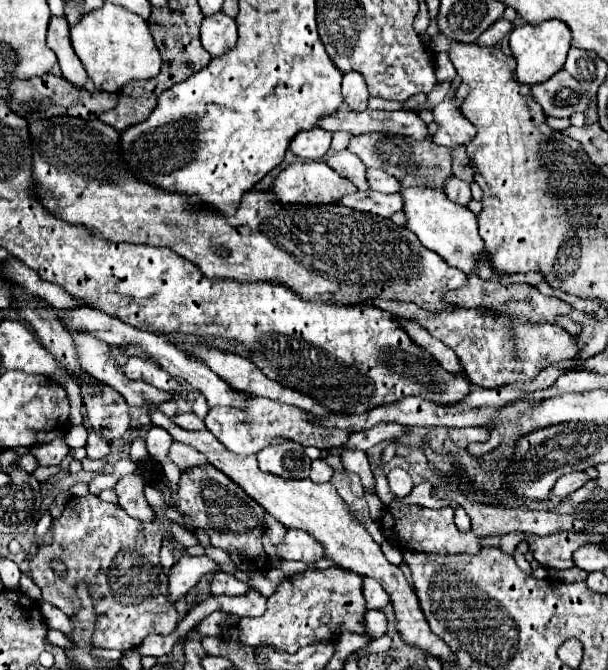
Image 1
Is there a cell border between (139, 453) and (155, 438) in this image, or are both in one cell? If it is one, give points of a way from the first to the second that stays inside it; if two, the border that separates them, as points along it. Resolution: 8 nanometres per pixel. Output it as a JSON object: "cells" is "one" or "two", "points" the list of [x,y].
{"cells":"two","points":[[144,437],[145,444],[147,445],[147,450],[149,451],[151,460]]}

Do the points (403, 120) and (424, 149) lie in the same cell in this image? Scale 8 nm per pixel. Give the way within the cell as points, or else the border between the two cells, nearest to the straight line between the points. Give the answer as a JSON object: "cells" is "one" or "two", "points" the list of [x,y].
{"cells":"two","points":[[352,135],[378,132],[412,136],[415,140],[426,140],[428,138]]}

